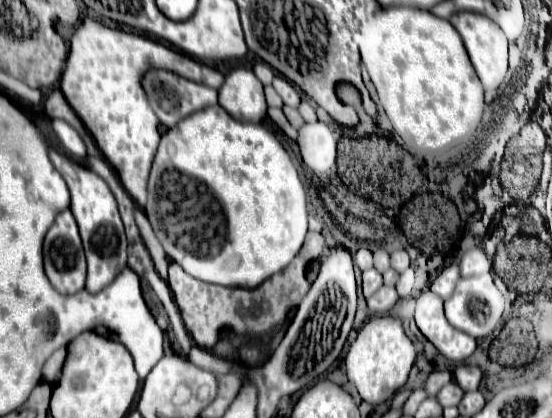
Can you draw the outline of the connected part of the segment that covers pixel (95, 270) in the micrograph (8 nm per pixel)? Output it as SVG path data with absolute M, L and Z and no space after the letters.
M55 149L49 153L55 169L63 175L67 181L67 187L71 191L71 213L77 219L79 233L83 239L83 249L87 255L87 285L85 289L89 293L99 293L105 289L119 273L127 267L127 237L123 231L123 223L117 211L117 201L113 193L107 189L107 183L97 177L91 169L71 161L69 157L57 153Z

